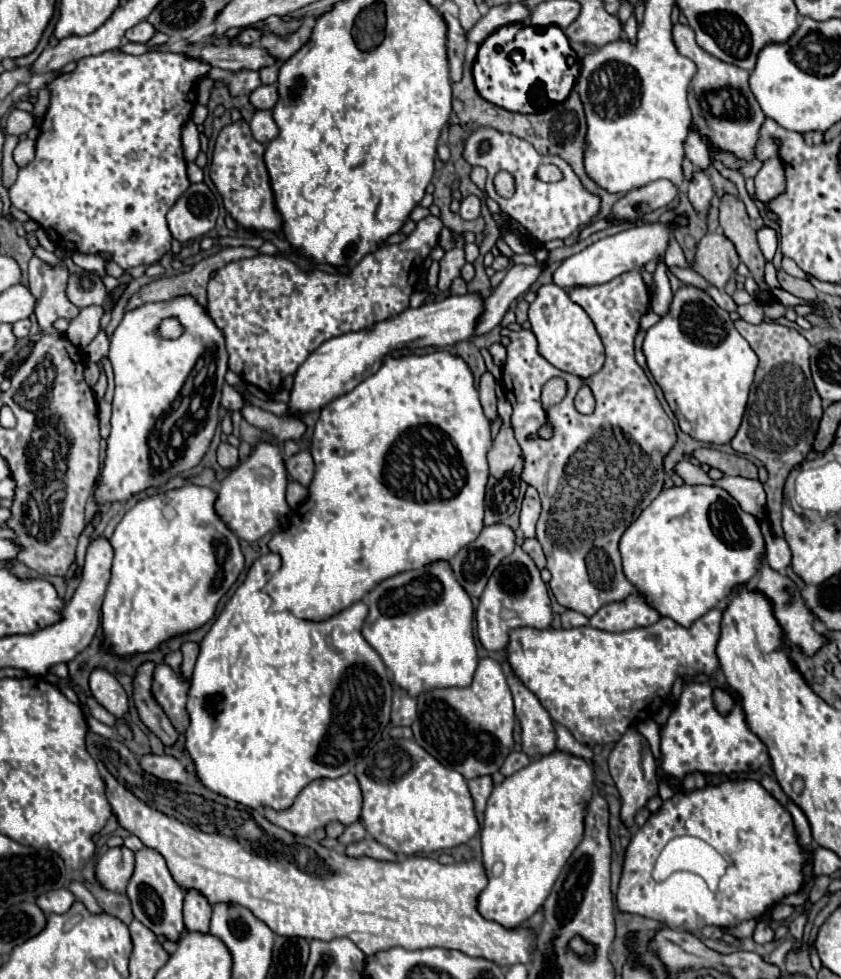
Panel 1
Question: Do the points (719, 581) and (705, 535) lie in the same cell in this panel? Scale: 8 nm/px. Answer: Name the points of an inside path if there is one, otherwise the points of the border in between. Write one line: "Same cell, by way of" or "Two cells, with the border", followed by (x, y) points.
Same cell, by way of (714, 546)

